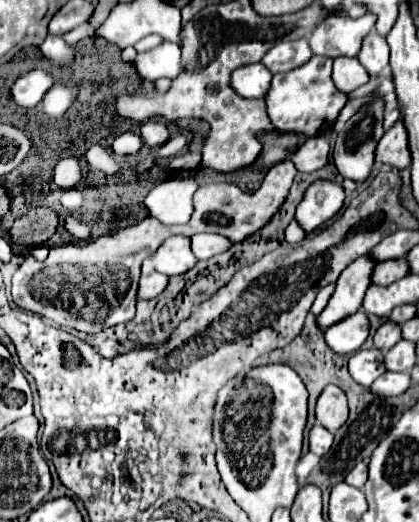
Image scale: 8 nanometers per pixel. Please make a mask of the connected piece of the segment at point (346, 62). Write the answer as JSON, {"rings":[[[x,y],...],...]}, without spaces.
{"rings":[[[337,57],[333,61],[333,81],[335,81],[335,87],[343,93],[351,93],[353,89],[361,87],[363,83],[369,81],[369,75],[367,71],[359,65],[359,59],[357,57]]]}

